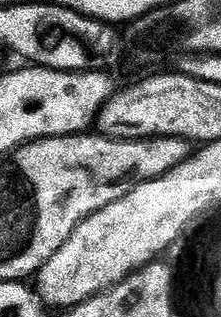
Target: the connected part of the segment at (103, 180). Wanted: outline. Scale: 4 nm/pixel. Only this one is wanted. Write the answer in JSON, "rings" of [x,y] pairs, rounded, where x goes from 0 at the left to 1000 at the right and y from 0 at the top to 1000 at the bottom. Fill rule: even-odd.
{"rings":[[[376,420],[367,426],[276,426],[249,438],[163,438],[122,454],[136,473],[136,546],[163,546],[181,533],[181,615],[190,628],[190,729],[172,729],[172,767],[136,779],[136,804],[100,804],[81,817],[81,886],[131,883],[131,868],[167,871],[240,804],[312,763],[335,732],[394,697],[421,694],[480,653],[566,625],[597,609],[638,577],[715,565],[760,549],[869,489],[869,464],[837,438],[520,438],[475,432],[457,438],[430,420]]]}

